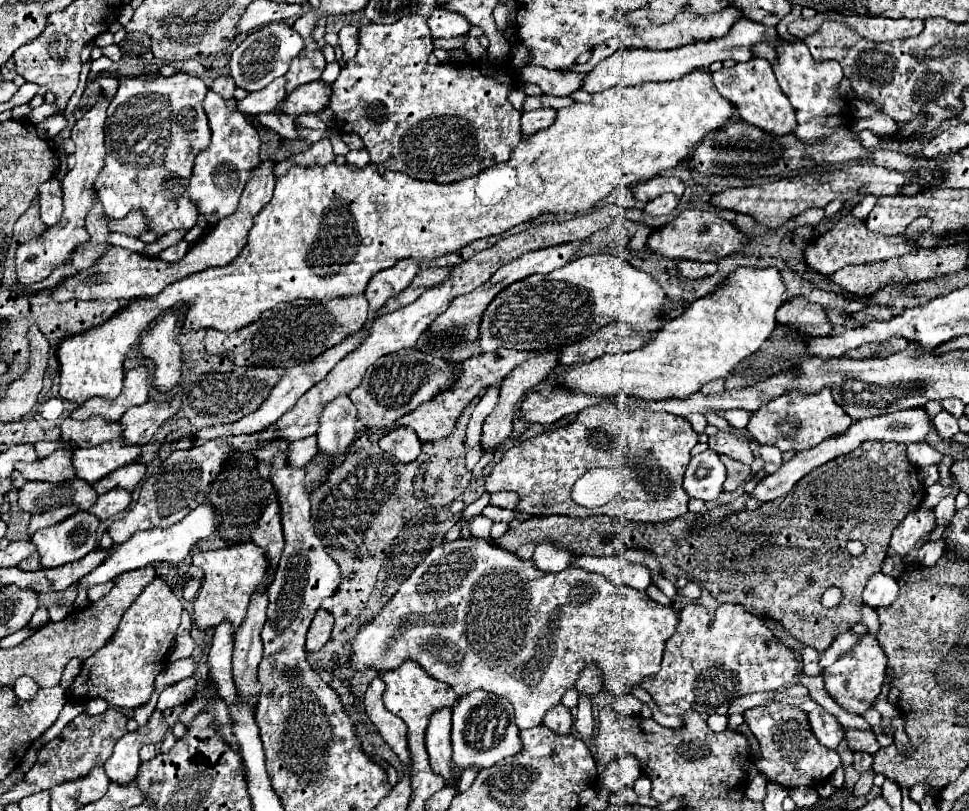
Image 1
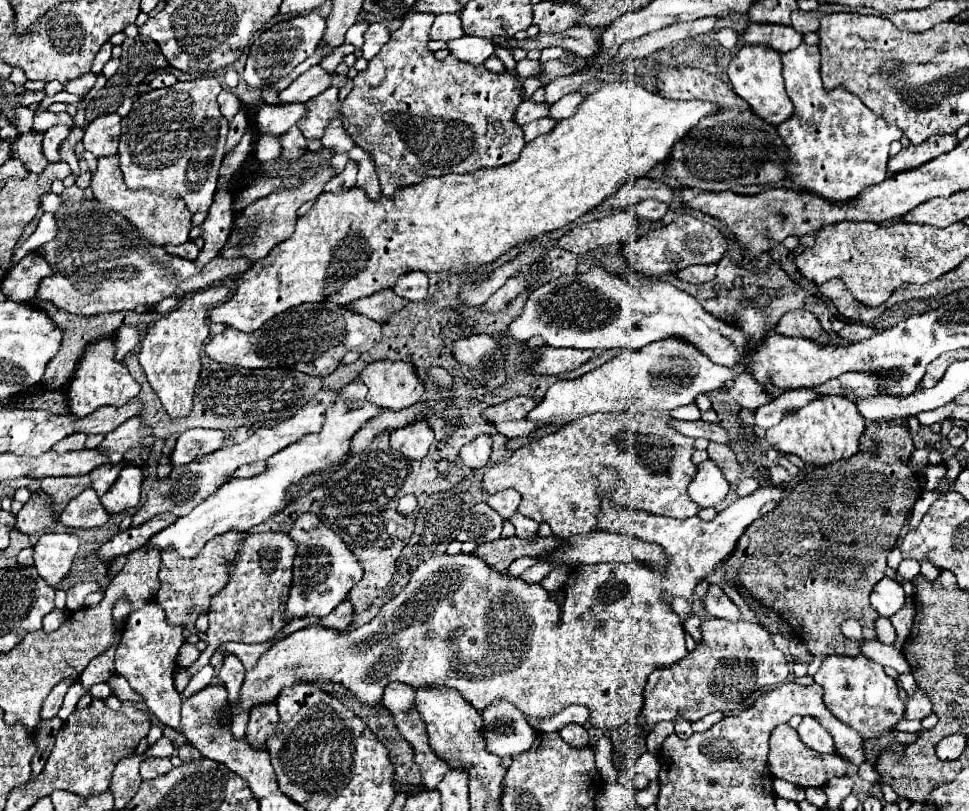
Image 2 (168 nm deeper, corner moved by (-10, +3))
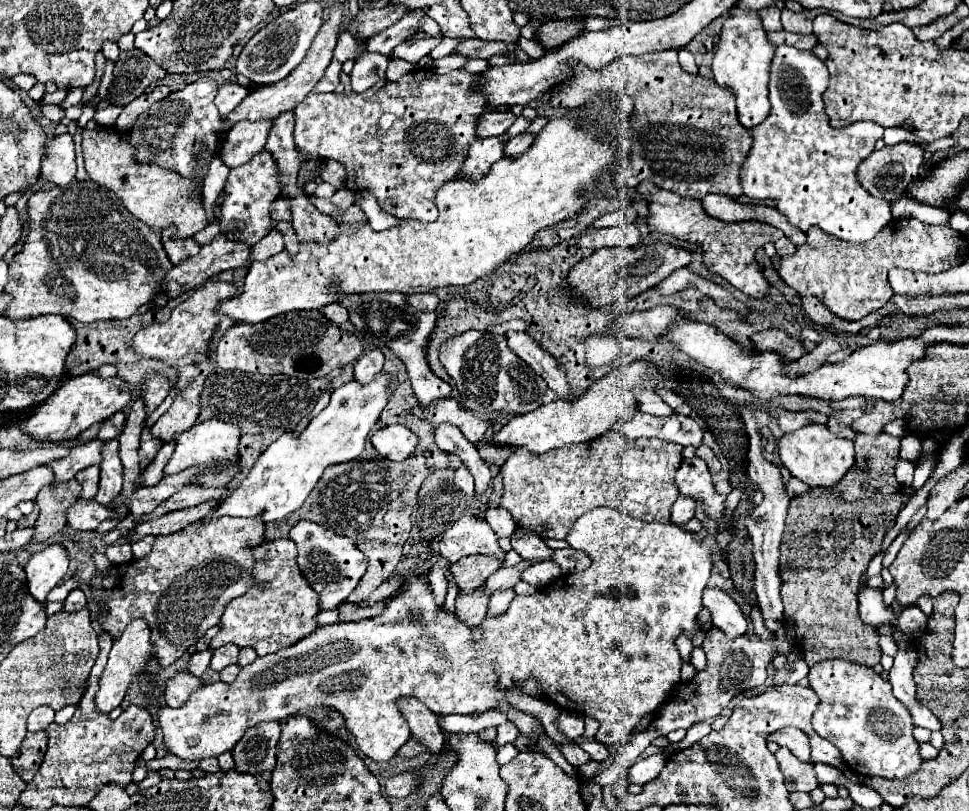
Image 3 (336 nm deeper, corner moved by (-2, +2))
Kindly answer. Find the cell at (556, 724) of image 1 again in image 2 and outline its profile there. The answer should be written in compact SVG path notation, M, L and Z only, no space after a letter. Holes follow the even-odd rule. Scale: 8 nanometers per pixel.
M568 723L568 725L564 725L564 729L560 729L560 737L562 737L568 745L578 747L578 749L590 745L586 729L584 729L582 725L576 725L576 723Z

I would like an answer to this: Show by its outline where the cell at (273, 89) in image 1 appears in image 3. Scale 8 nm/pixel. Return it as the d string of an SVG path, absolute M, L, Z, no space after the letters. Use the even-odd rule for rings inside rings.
M332 60L330 66L328 66L328 70L326 70L326 74L314 86L314 90L316 92L334 92L336 86L338 86L338 82L340 82L340 70L342 70L342 64L336 62L336 60Z

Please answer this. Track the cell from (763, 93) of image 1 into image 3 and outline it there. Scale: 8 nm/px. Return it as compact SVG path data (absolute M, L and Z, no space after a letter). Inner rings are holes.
M738 6L732 8L720 32L720 40L712 62L712 74L718 86L726 84L732 90L736 98L738 122L744 128L754 128L756 124L764 122L770 112L768 74L770 74L772 58L774 58L774 46L766 38L766 30L760 22L758 12L746 12Z

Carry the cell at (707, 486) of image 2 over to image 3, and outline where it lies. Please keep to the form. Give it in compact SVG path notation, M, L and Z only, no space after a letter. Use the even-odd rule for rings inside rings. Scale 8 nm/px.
M678 498L676 504L672 506L670 522L678 524L678 526L684 526L694 516L694 510L696 510L696 500L692 500L692 498Z

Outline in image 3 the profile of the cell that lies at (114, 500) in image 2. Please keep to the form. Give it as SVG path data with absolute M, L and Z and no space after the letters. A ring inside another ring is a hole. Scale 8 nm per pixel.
M106 440L100 462L100 490L96 494L98 504L110 504L122 492L122 462L118 456L118 440Z

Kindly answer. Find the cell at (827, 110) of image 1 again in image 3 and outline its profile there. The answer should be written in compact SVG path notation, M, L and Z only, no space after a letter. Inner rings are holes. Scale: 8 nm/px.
M776 46L768 82L768 98L772 108L768 118L750 130L752 148L748 150L740 170L742 194L752 200L776 200L780 214L784 214L790 224L798 226L804 232L812 226L818 226L840 240L866 242L874 238L892 220L890 202L872 198L856 180L858 164L874 152L874 144L882 138L884 128L872 121L855 122L840 130L832 128L828 124L828 114L822 102L826 86L828 70L822 60L818 60L812 52L804 52L794 46Z

